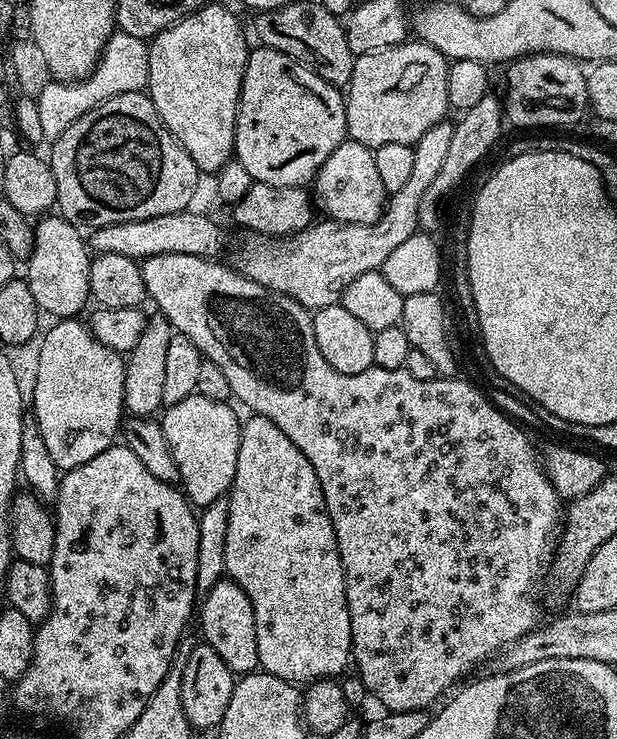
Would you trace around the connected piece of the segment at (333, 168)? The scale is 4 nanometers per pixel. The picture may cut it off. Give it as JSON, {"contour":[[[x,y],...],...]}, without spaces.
{"contour":[[[345,138],[322,162],[316,172],[314,181],[314,204],[324,211],[323,215],[330,220],[341,220],[343,224],[373,224],[384,213],[386,193],[382,186],[382,177],[378,175],[378,166],[374,166],[376,157],[373,149],[362,146],[362,142]]]}

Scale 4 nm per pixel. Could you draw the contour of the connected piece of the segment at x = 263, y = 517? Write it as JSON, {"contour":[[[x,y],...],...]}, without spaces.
{"contour":[[[249,415],[240,425],[240,441],[238,442],[238,466],[234,470],[234,482],[232,490],[228,493],[227,498],[230,502],[230,523],[226,526],[226,566],[225,573],[233,580],[238,587],[246,590],[246,598],[250,598],[250,606],[254,606],[254,622],[256,623],[256,637],[258,638],[258,665],[263,671],[274,674],[278,678],[282,678],[286,682],[297,686],[307,686],[316,683],[318,680],[330,680],[340,678],[345,675],[346,669],[349,667],[350,657],[352,654],[352,635],[350,634],[350,610],[346,602],[346,582],[344,581],[344,571],[342,570],[342,562],[338,554],[338,542],[334,534],[334,526],[330,522],[330,514],[326,510],[326,502],[322,498],[322,486],[318,482],[318,474],[314,474],[314,466],[310,466],[310,462],[306,458],[306,454],[302,454],[302,450],[298,450],[298,446],[294,446],[294,442],[290,442],[290,438],[286,438],[286,434],[282,434],[282,430],[278,430],[278,426],[274,426],[274,422],[265,416]]]}

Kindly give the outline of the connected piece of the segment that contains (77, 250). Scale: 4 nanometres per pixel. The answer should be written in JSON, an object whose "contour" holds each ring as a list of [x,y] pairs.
{"contour":[[[48,214],[37,219],[32,234],[32,253],[28,255],[26,279],[30,286],[30,294],[34,294],[34,302],[39,306],[41,313],[52,315],[52,318],[76,318],[81,315],[84,303],[89,303],[88,283],[90,282],[90,259],[86,240],[80,237],[81,229],[64,219],[59,214]]]}

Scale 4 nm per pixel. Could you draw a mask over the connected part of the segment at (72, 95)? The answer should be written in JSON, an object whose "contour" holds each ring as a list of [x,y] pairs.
{"contour":[[[113,31],[100,60],[96,63],[96,69],[85,80],[71,82],[52,80],[41,90],[40,96],[35,97],[45,141],[55,142],[67,128],[74,126],[74,122],[78,122],[78,118],[82,118],[82,114],[94,110],[99,104],[118,94],[145,91],[148,87],[149,74],[150,58],[145,40],[134,38],[134,34]]]}

